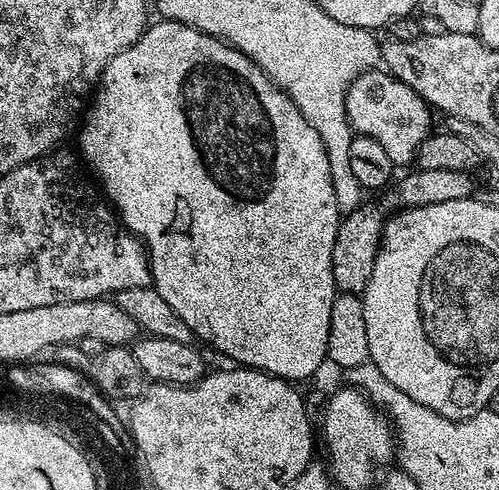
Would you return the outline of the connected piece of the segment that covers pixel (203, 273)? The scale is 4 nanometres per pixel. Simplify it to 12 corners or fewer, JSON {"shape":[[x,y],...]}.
{"shape":[[156,20],[83,161],[197,339],[300,384],[342,215],[257,62]]}

